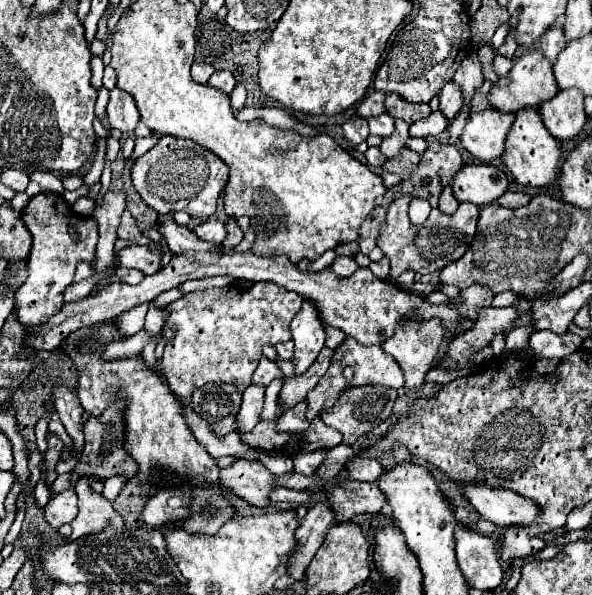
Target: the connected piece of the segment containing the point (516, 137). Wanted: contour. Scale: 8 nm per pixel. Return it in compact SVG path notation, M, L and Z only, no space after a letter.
M526 107L522 111L516 111L516 121L506 139L506 149L502 153L502 159L520 185L546 187L556 179L560 169L560 143L544 127L538 109Z

